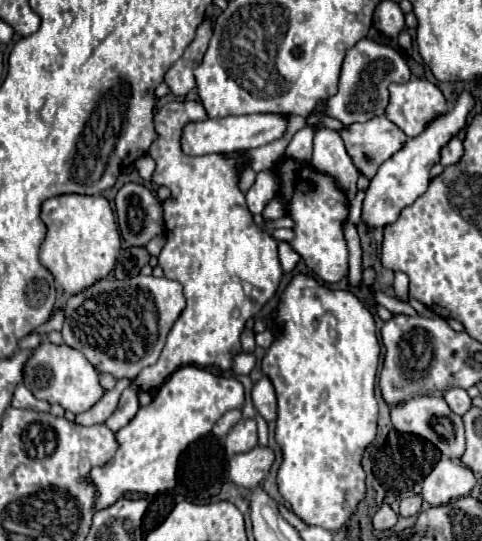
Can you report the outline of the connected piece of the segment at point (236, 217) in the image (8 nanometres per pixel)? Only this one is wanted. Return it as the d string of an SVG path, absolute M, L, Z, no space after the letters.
M199 100L167 102L163 108L155 112L155 118L153 118L155 130L159 134L159 138L149 148L149 156L157 164L153 182L157 186L167 186L171 190L171 196L163 202L167 244L159 254L159 266L163 268L163 274L167 278L183 284L187 308L181 312L179 320L171 328L159 360L153 366L143 368L141 374L137 376L137 386L145 390L161 386L179 366L187 366L187 364L201 366L201 368L219 366L221 370L229 370L231 354L241 350L239 334L245 326L245 320L257 314L263 308L263 304L269 298L273 298L283 274L283 268L277 256L277 240L253 222L253 214L247 208L245 192L239 188L241 172L249 168L249 162L243 160L245 152L207 154L197 158L197 156L187 156L181 150L181 130L185 128L185 124L199 122L205 118L209 116L205 114L205 108L201 106Z

